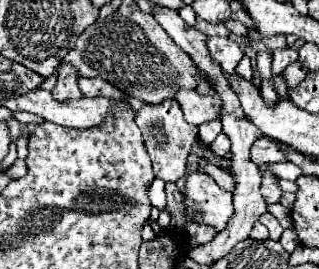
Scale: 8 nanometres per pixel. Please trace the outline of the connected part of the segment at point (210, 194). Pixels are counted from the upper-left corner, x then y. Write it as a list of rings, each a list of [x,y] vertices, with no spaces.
[[[191,171],[185,179],[185,223],[209,225],[217,231],[225,229],[235,215],[233,193],[221,189],[215,179],[201,171]]]

